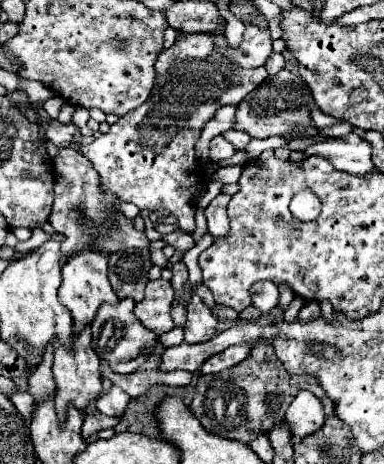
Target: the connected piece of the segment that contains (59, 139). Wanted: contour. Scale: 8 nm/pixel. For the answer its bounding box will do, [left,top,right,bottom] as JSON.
[37,120,77,148]

